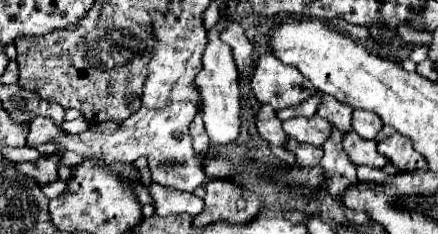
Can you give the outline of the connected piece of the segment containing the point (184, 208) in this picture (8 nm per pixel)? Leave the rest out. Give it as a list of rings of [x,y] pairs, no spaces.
[[[157,182],[149,186],[149,194],[153,198],[155,214],[159,216],[173,216],[173,214],[191,214],[197,216],[203,210],[203,200],[189,192],[169,190]]]

